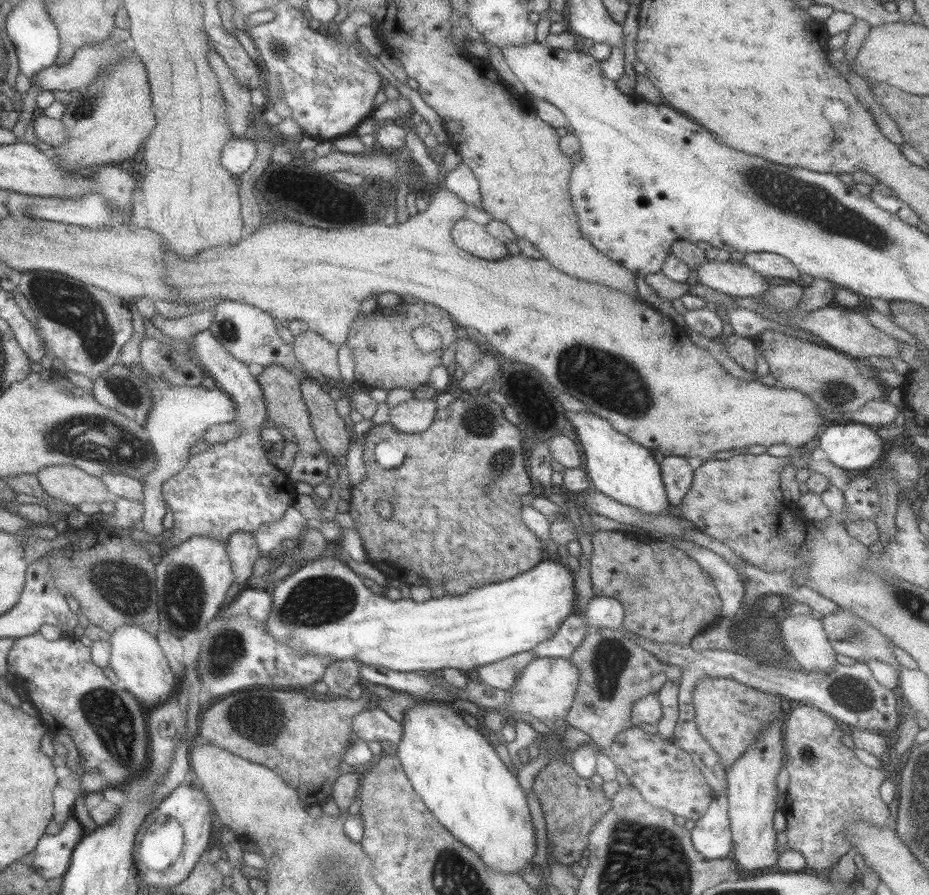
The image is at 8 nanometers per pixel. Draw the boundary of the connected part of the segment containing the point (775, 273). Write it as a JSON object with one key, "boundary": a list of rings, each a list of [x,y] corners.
{"boundary":[[[771,252],[746,253],[742,261],[750,269],[768,278],[778,277],[788,280],[800,280],[800,272],[786,257]]]}

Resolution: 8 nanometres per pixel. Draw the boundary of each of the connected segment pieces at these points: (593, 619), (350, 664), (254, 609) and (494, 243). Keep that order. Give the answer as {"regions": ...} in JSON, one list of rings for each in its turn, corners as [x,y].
{"regions":[[[[610,596],[592,597],[586,606],[582,626],[594,626],[604,629],[620,630],[625,620],[622,603]]],[[[355,659],[332,661],[325,669],[324,679],[328,685],[329,696],[346,697],[350,690],[361,680],[361,665]]],[[[245,587],[238,592],[229,606],[221,610],[218,620],[248,615],[252,619],[264,623],[268,620],[270,610],[272,610],[272,595],[268,590],[256,590]]],[[[461,219],[454,223],[452,238],[458,248],[484,260],[500,260],[510,255],[505,243],[494,238],[484,225]]]]}

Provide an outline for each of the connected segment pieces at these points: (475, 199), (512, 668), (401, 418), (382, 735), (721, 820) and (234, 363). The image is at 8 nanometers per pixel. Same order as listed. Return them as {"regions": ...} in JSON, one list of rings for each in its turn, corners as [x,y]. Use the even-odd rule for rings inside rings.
{"regions":[[[[461,163],[455,170],[448,172],[445,178],[444,187],[456,194],[466,205],[483,207],[480,183],[469,167]]],[[[525,651],[519,654],[514,654],[509,658],[504,658],[500,662],[492,662],[486,665],[477,666],[474,670],[477,679],[481,683],[499,689],[508,691],[512,689],[518,672],[522,672],[526,665],[537,658],[532,651]]],[[[412,396],[402,404],[391,408],[389,423],[404,437],[421,433],[431,426],[438,408],[435,399],[416,399]]],[[[378,706],[362,709],[353,720],[353,732],[366,743],[390,741],[398,745],[402,740],[402,725]]],[[[726,790],[714,794],[706,814],[695,822],[690,831],[694,848],[704,858],[724,859],[733,848],[729,800]]],[[[209,329],[194,334],[189,340],[192,354],[198,356],[198,362],[210,372],[210,376],[216,380],[217,386],[227,392],[237,404],[236,419],[234,423],[242,428],[240,436],[230,441],[210,444],[207,451],[191,455],[188,464],[176,475],[163,484],[163,497],[167,502],[170,512],[174,516],[174,526],[171,528],[176,537],[185,541],[193,536],[205,536],[219,541],[226,541],[236,531],[248,531],[255,533],[262,523],[271,523],[280,520],[286,509],[294,502],[296,495],[294,482],[289,476],[268,461],[266,457],[267,446],[260,441],[260,427],[267,418],[266,398],[262,387],[257,383],[248,365],[234,358],[220,344],[220,341],[211,334]]]]}

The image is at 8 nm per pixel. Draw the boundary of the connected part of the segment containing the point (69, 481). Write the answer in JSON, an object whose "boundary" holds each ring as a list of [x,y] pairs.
{"boundary":[[[71,464],[47,466],[37,472],[41,487],[51,496],[67,504],[84,502],[102,504],[115,499],[100,477]]]}

